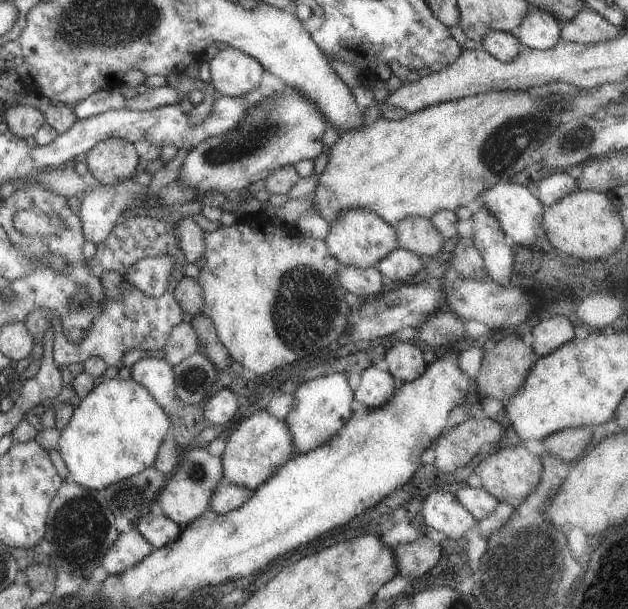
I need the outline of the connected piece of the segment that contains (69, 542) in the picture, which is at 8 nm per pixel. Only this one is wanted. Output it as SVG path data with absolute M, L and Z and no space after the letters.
M63 481L51 498L46 515L43 538L55 547L49 556L52 561L50 567L56 573L63 570L68 575L80 575L87 579L93 569L100 565L103 554L118 536L113 518L102 490L88 490L76 483Z

